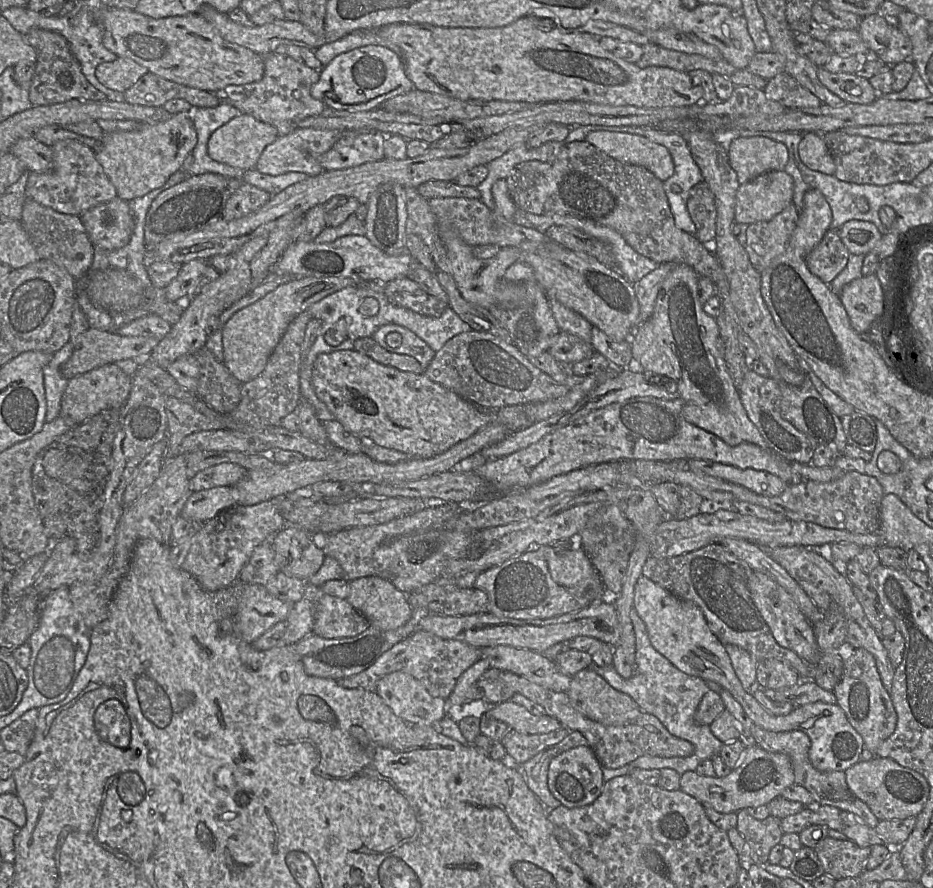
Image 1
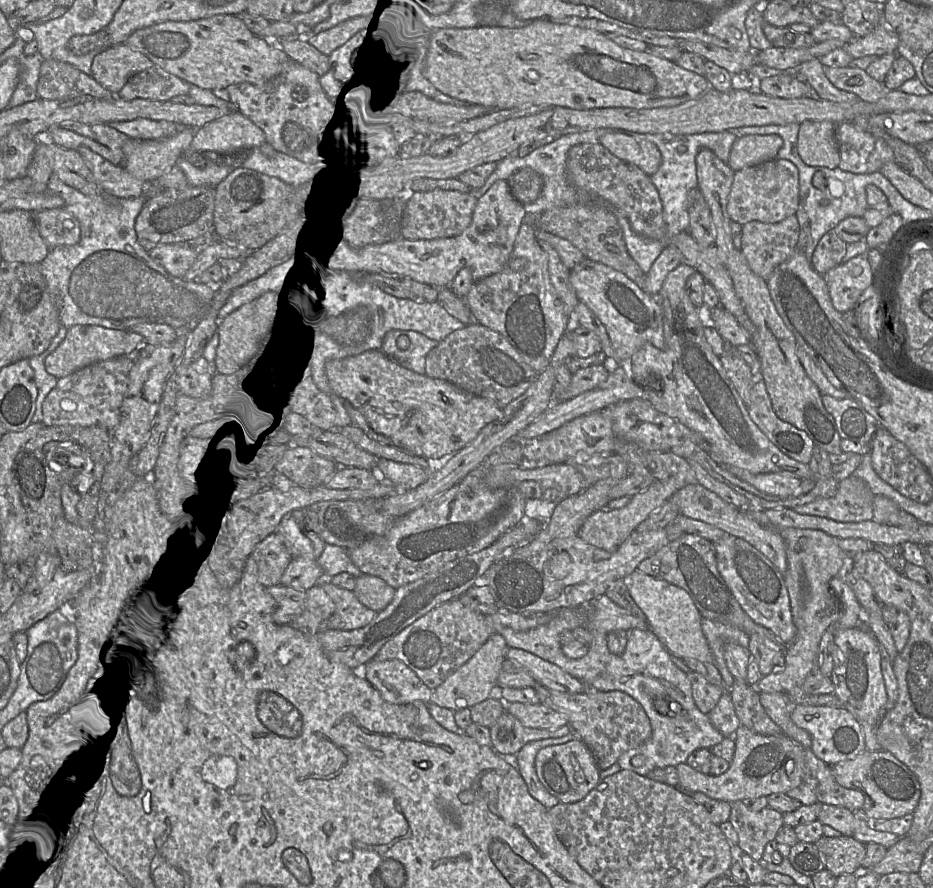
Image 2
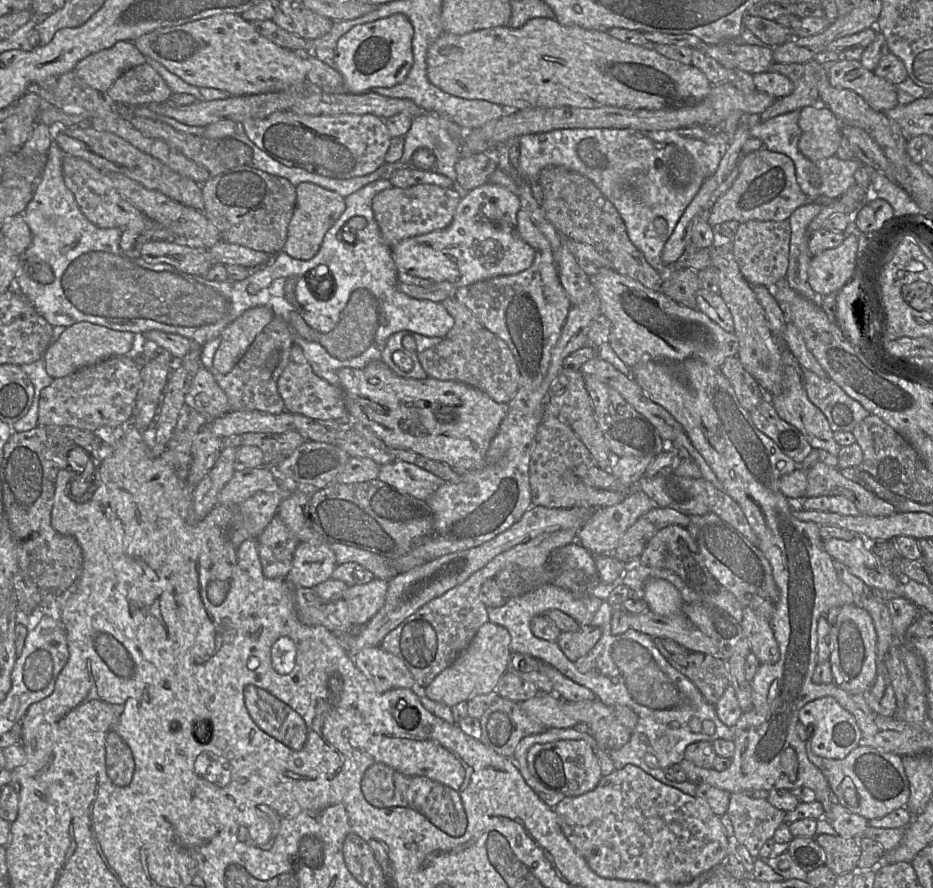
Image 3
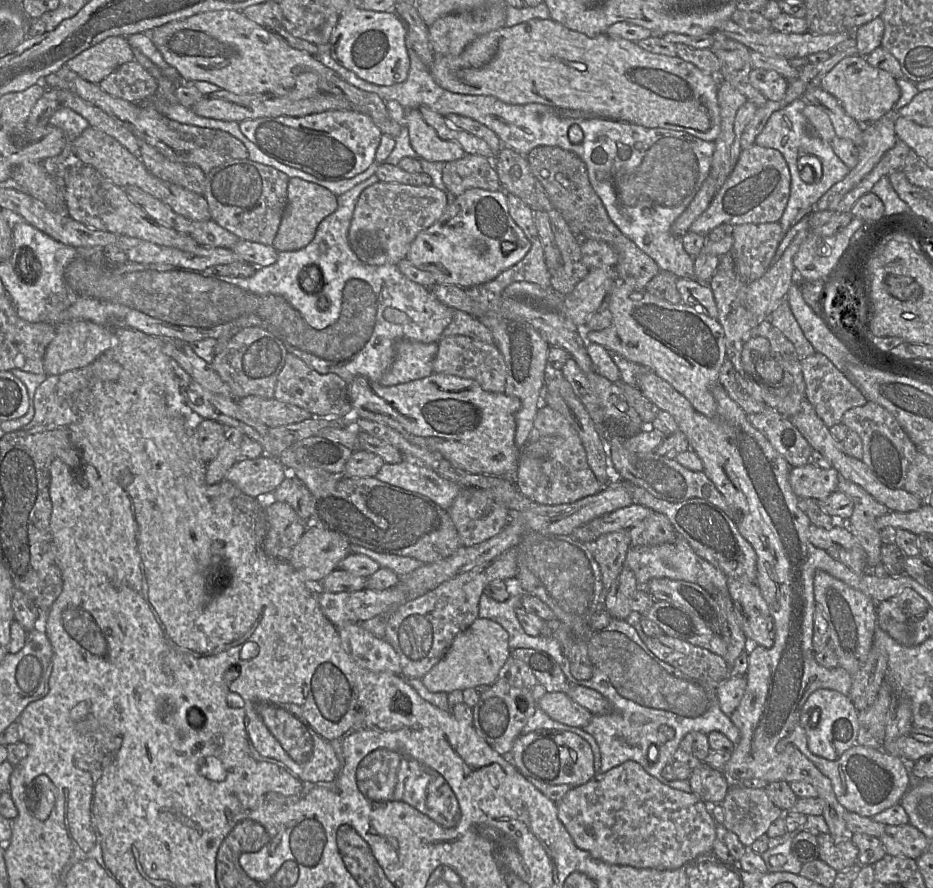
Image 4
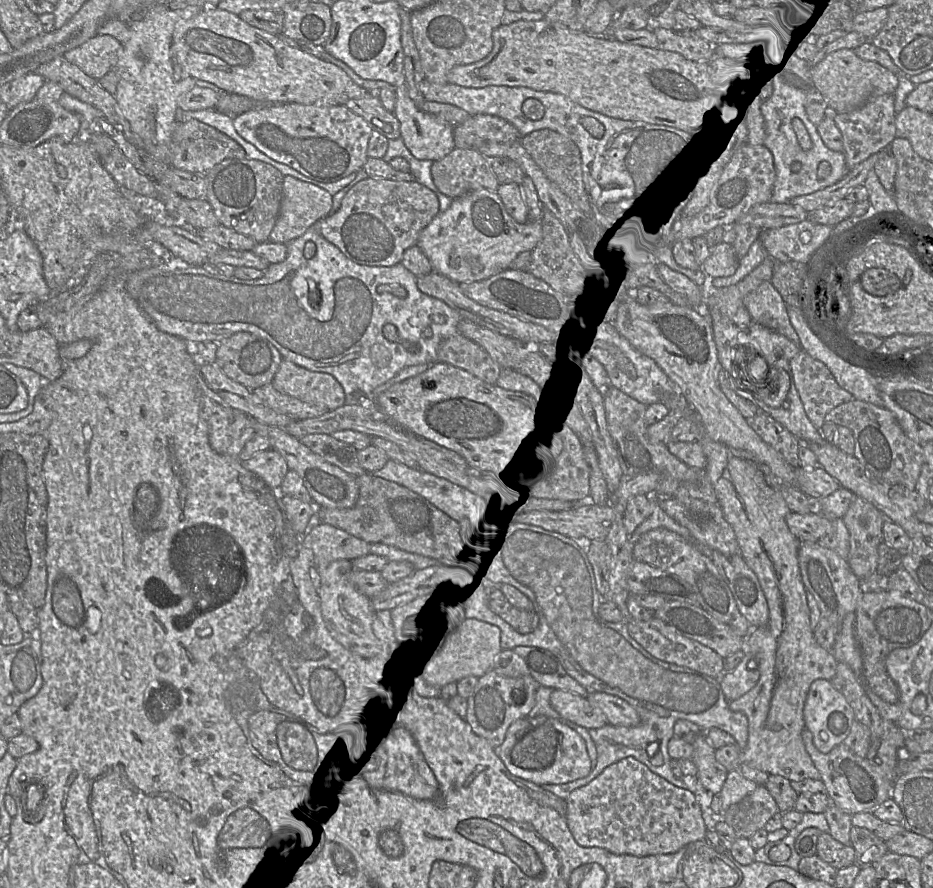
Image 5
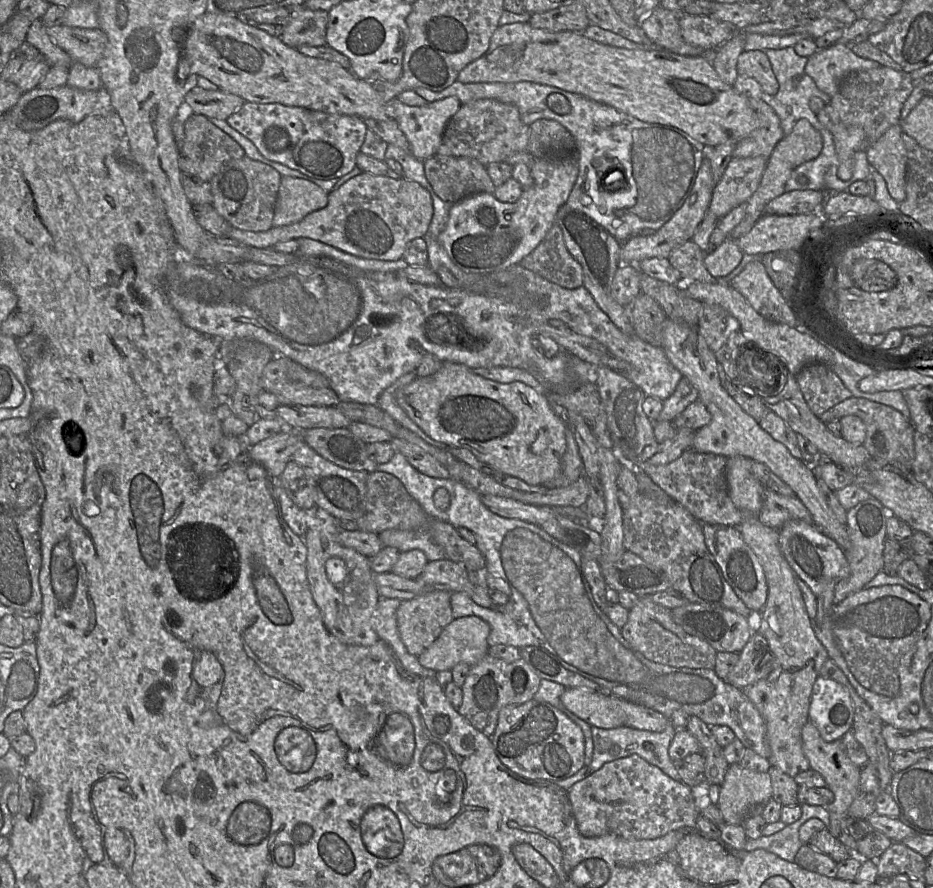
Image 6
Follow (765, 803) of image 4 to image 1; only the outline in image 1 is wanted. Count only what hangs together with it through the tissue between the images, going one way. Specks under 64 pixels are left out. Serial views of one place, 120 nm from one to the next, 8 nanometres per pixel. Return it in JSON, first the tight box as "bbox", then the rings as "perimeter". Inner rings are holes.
{"bbox":[736,809,783,865],"perimeter":[[[745,809],[736,812],[736,829],[747,844],[747,856],[757,865],[768,862],[771,849],[783,835],[781,819],[769,815],[763,820],[750,816]]]}

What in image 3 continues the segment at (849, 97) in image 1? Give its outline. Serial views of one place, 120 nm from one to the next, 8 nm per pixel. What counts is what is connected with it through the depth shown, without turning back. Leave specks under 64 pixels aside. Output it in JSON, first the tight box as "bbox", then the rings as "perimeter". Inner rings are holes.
{"bbox":[823,60,899,112],"perimeter":[[[838,60],[823,66],[827,67],[829,82],[833,87],[854,91],[875,111],[884,112],[899,104],[897,86],[866,69],[859,60]]]}

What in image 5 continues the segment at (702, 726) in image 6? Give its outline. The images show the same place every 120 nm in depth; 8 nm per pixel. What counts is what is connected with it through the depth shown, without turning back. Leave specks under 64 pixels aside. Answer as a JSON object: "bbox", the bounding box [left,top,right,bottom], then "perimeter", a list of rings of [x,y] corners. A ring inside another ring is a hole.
{"bbox":[693,732,728,794],"perimeter":[[[702,732],[693,743],[693,757],[697,767],[697,778],[704,788],[720,794],[728,771],[715,757],[716,749],[711,745],[706,732]]]}

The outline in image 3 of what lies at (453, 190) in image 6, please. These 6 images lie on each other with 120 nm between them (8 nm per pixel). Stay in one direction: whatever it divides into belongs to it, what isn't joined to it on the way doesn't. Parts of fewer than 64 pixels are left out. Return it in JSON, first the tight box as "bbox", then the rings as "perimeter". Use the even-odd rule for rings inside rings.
{"bbox":[455,153,496,192],"perimeter":[[[491,153],[463,155],[455,164],[456,184],[463,192],[469,192],[487,183],[496,169]]]}

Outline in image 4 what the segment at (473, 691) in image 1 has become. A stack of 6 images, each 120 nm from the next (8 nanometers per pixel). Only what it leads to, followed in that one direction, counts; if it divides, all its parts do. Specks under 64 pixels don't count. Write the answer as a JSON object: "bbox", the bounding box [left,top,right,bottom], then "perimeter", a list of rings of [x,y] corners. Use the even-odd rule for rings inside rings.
{"bbox":[421,618,509,693],"perimeter":[[[478,618],[454,638],[444,657],[421,678],[421,681],[430,692],[450,693],[476,686],[489,686],[497,680],[498,672],[509,657],[507,632],[492,620]]]}

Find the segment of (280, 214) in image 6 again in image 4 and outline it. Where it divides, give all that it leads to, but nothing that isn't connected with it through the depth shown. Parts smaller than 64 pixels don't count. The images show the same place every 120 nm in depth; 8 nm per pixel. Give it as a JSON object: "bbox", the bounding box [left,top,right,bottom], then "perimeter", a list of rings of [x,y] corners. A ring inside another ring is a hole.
{"bbox":[272,178,337,252],"perimeter":[[[290,178],[288,181],[287,205],[272,246],[279,252],[300,250],[314,238],[321,221],[337,209],[337,197],[324,187]]]}

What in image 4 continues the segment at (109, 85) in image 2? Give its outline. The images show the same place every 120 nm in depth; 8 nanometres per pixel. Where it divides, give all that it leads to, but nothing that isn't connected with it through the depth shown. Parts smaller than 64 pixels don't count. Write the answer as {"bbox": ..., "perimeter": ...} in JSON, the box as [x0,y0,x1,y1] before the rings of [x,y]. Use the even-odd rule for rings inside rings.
{"bbox":[66,36,134,84],"perimeter":[[[113,36],[83,51],[69,60],[66,65],[86,81],[100,84],[119,67],[134,59],[127,38]]]}

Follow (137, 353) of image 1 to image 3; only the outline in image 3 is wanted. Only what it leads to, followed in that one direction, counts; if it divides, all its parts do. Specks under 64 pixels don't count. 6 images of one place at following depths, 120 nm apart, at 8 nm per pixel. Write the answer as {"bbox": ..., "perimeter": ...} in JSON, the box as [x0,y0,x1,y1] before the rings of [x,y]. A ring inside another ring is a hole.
{"bbox":[43,322,141,379],"perimeter":[[[78,322],[66,327],[59,338],[43,354],[45,370],[53,379],[68,376],[75,371],[113,356],[132,354],[141,345],[139,336],[128,331],[117,331],[90,322]]]}

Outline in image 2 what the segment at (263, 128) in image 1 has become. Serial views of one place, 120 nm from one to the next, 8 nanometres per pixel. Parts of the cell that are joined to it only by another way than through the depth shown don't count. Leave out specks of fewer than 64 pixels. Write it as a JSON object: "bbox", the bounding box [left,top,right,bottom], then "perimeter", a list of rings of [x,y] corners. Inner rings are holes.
{"bbox":[190,111,266,154],"perimeter":[[[238,111],[227,115],[194,131],[190,149],[195,152],[229,154],[251,150],[266,143],[261,128]]]}

